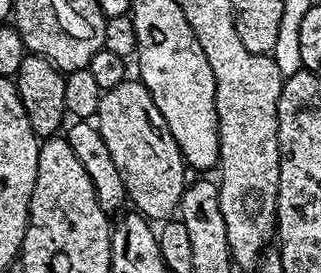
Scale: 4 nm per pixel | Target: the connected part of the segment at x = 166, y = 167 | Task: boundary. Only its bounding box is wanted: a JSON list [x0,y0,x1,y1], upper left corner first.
[94,78,186,222]

